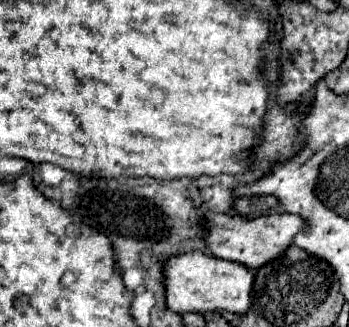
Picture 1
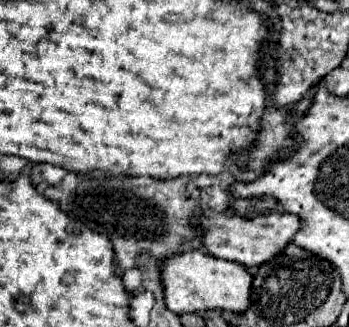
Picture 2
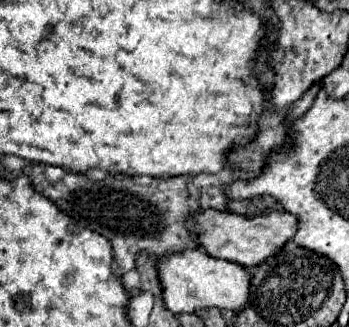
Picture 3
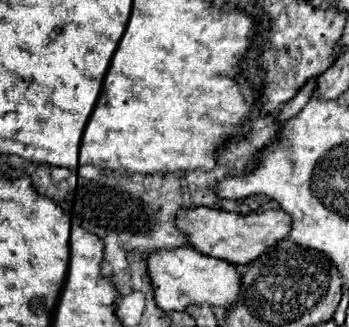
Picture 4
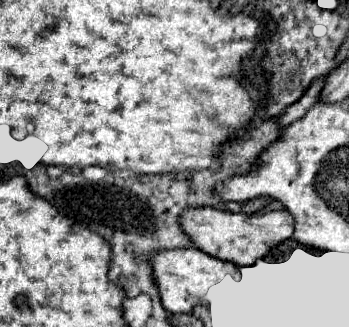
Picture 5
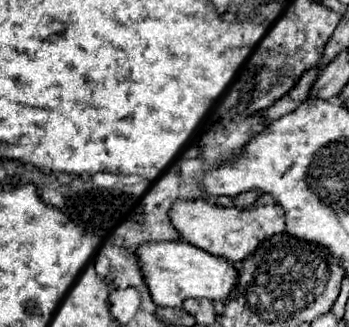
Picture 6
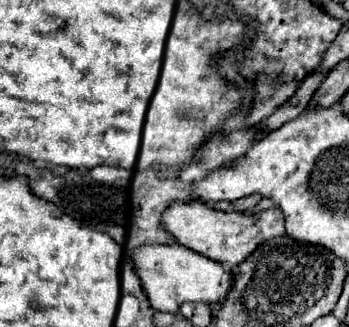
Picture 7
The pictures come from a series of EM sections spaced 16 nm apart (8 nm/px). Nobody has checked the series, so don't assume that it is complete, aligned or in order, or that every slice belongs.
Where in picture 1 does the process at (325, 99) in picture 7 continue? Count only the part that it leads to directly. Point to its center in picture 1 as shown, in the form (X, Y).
(342, 80)

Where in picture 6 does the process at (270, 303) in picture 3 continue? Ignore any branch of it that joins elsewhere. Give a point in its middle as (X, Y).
(286, 283)

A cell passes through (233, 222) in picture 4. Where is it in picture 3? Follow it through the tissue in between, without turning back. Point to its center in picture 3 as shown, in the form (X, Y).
(247, 242)

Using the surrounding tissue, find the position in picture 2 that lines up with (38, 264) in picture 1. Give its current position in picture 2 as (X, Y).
(38, 264)

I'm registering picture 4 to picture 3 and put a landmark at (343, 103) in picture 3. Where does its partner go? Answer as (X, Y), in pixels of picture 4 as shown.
(338, 102)

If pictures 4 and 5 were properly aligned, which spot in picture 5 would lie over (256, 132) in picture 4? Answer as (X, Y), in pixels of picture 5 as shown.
(262, 133)

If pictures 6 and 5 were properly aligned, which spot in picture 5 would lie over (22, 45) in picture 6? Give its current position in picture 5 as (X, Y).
(14, 40)

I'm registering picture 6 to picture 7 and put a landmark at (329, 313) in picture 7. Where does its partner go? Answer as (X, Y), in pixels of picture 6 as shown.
(329, 309)

